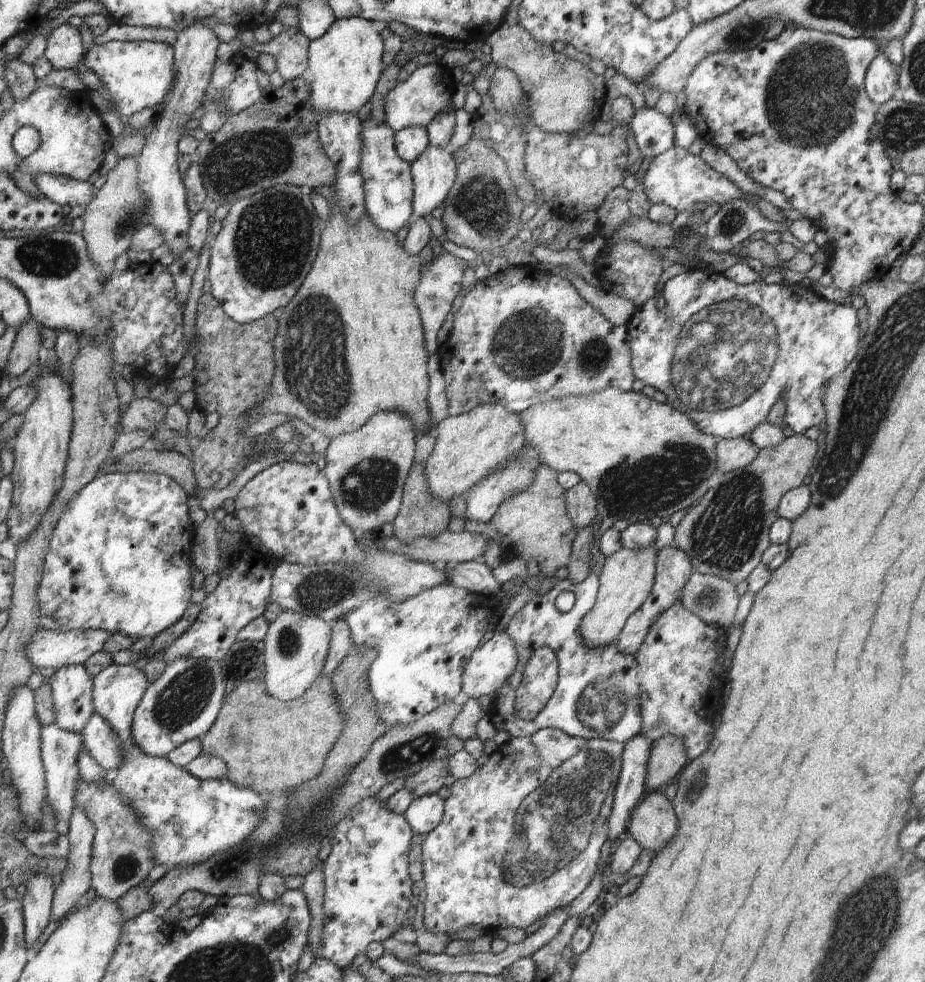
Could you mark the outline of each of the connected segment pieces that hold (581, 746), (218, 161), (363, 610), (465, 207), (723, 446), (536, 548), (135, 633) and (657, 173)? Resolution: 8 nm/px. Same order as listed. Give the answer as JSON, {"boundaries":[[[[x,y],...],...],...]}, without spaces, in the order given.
{"boundaries":[[[[546,727],[527,737],[511,738],[500,748],[489,755],[488,762],[479,766],[476,772],[465,779],[450,780],[452,792],[444,801],[442,822],[425,835],[422,843],[423,880],[422,887],[426,892],[423,911],[423,928],[431,933],[452,933],[466,926],[480,926],[484,932],[494,932],[499,928],[520,928],[526,930],[536,920],[544,918],[553,910],[568,906],[578,898],[590,884],[597,873],[600,848],[609,838],[607,825],[611,815],[616,783],[622,766],[622,751],[624,745],[598,739],[596,736],[573,737],[560,729]]],[[[306,77],[285,81],[281,94],[267,93],[262,102],[239,113],[230,113],[223,103],[217,108],[228,116],[228,120],[217,131],[206,133],[197,148],[197,164],[206,191],[206,211],[213,201],[221,205],[232,204],[276,185],[296,185],[310,191],[335,184],[337,168],[319,141],[319,114],[311,107]]],[[[442,583],[423,590],[413,597],[392,601],[386,597],[376,597],[358,608],[345,613],[354,648],[376,649],[377,657],[367,671],[369,687],[377,702],[377,711],[385,727],[391,729],[396,723],[407,725],[435,708],[462,698],[461,678],[464,667],[473,650],[482,642],[487,630],[495,630],[508,599],[504,594],[485,597],[478,593]]],[[[473,136],[453,157],[457,164],[457,175],[444,201],[441,219],[445,239],[476,253],[502,248],[518,236],[523,225],[520,215],[525,207],[515,193],[505,160],[482,139],[474,139]]],[[[744,437],[719,439],[715,446],[718,473],[743,469],[754,462],[759,453],[757,446]]],[[[538,465],[532,484],[519,495],[504,501],[492,517],[491,523],[508,545],[502,546],[503,560],[520,557],[524,562],[534,560],[540,568],[541,578],[557,575],[559,568],[567,567],[575,526],[568,516],[565,490],[557,481],[557,472],[546,465]]],[[[113,472],[99,474],[92,482],[89,482],[80,492],[68,503],[66,510],[62,512],[60,520],[56,523],[49,542],[48,554],[43,564],[42,580],[37,590],[37,597],[40,607],[40,628],[49,631],[66,632],[90,629],[104,629],[110,634],[120,633],[129,637],[140,639],[154,638],[158,633],[166,630],[172,623],[183,617],[184,611],[191,602],[192,591],[192,547],[194,530],[196,527],[190,521],[189,506],[191,499],[188,498],[184,489],[174,482],[168,475],[156,473],[121,473]]],[[[672,147],[655,156],[643,177],[643,184],[651,204],[664,203],[677,210],[678,213],[692,209],[702,211],[714,202],[723,204],[742,198],[740,189],[735,183],[710,167],[700,156],[693,155],[684,147]]]]}

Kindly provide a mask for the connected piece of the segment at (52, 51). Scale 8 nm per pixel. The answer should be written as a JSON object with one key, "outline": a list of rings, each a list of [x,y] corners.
{"outline":[[[68,22],[53,29],[47,36],[44,57],[54,69],[74,69],[82,62],[84,54],[80,32]]]}

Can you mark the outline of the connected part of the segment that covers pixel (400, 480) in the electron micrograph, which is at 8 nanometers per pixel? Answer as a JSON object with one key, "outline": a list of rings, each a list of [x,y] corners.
{"outline":[[[380,411],[373,414],[358,430],[335,436],[325,451],[326,467],[322,470],[329,482],[332,498],[342,520],[358,532],[376,532],[392,521],[401,507],[401,496],[414,461],[415,424],[400,411]]]}

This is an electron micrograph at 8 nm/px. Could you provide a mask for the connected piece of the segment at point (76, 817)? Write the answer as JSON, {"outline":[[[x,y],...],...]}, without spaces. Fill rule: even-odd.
{"outline":[[[80,807],[73,808],[67,837],[70,845],[66,858],[67,867],[64,869],[62,880],[60,884],[56,886],[53,894],[53,903],[49,918],[50,922],[59,922],[62,920],[70,910],[72,911],[82,900],[92,893],[89,864],[91,863],[95,826]]]}

